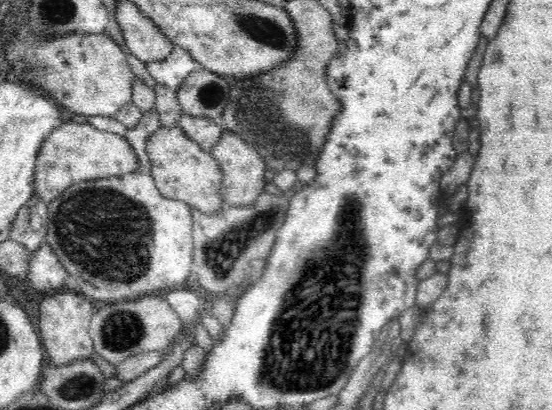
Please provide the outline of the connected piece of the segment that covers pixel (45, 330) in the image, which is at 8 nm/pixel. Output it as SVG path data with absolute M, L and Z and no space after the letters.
M64 290L52 297L42 296L40 300L40 324L37 329L47 362L53 366L66 366L74 360L84 360L94 352L89 324L95 313L94 304L81 295Z

